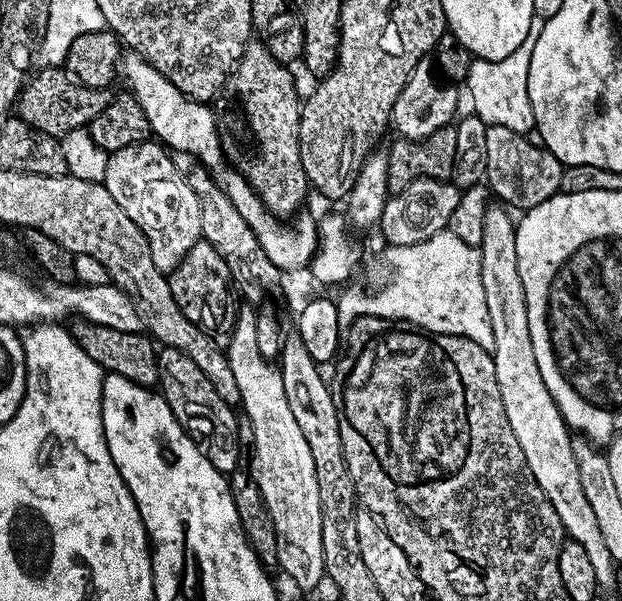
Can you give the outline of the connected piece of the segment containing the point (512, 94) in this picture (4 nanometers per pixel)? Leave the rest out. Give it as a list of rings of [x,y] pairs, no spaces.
[[[532,23],[530,31],[522,46],[510,54],[510,58],[501,60],[473,59],[470,74],[466,81],[468,92],[472,95],[471,111],[478,115],[489,126],[506,126],[506,130],[514,130],[521,134],[528,134],[535,129],[534,110],[530,106],[528,93],[528,71],[530,70],[530,54],[534,54],[534,42],[538,42],[540,24]]]

